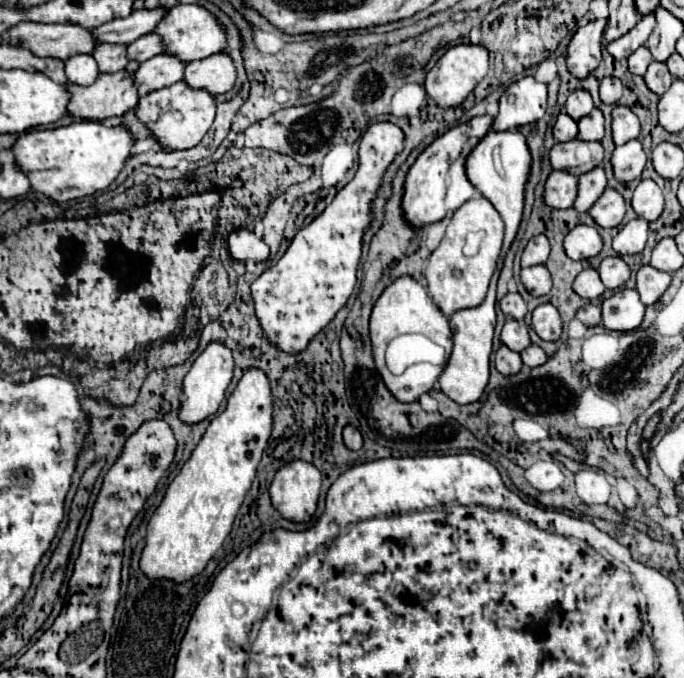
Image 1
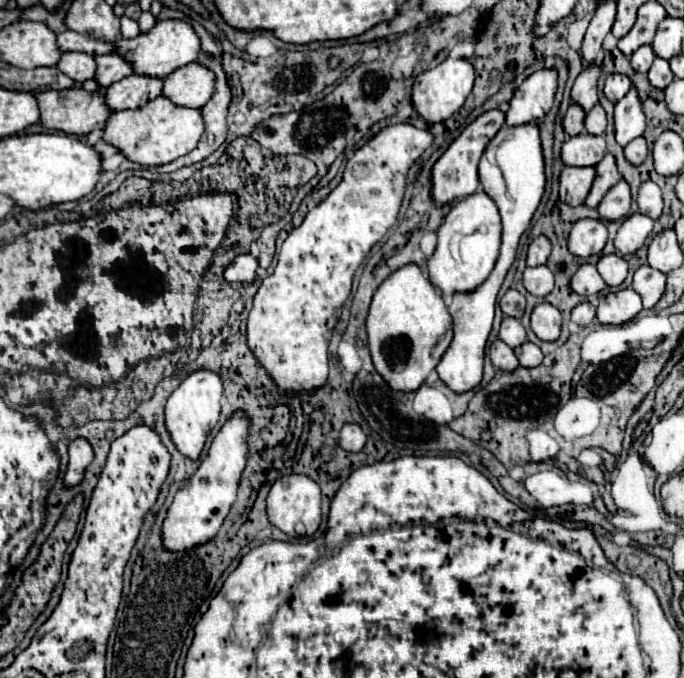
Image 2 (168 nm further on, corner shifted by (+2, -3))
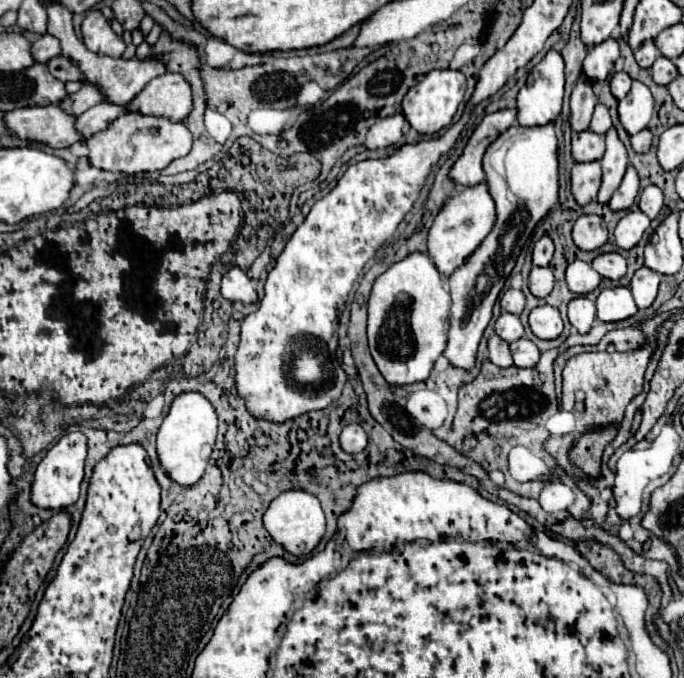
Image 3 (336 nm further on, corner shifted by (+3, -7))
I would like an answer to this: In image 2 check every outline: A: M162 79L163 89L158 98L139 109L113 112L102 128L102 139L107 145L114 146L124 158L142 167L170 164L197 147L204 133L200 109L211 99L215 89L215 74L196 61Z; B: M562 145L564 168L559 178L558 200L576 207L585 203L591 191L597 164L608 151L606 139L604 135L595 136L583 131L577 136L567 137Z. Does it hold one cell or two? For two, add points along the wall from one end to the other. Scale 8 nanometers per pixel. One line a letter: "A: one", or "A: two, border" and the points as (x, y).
A: two, border (161, 95), (168, 97), (177, 105), (199, 109)
B: two, border (564, 166), (593, 165), (595, 167)

